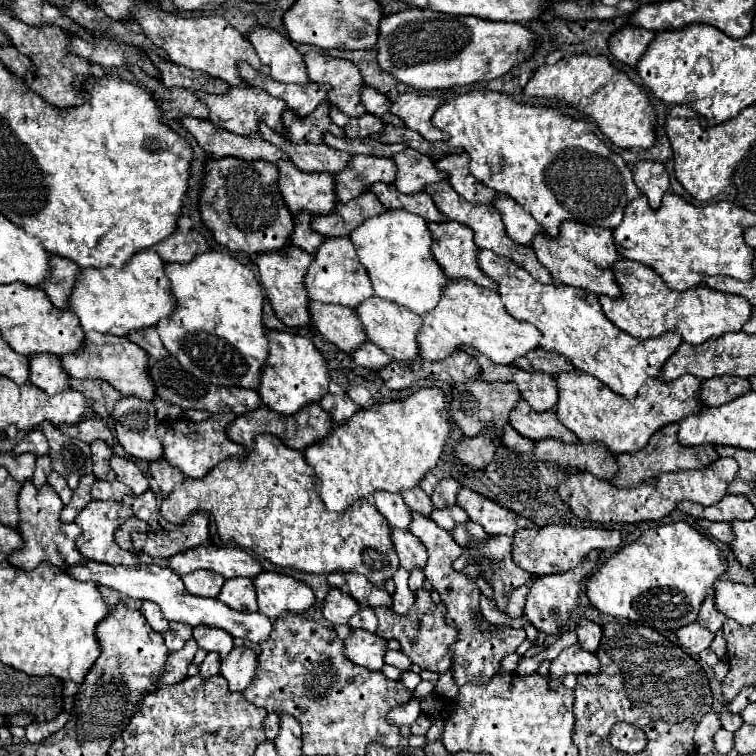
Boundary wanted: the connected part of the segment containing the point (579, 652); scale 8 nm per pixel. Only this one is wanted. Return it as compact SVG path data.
M574 644L574 646L562 650L562 654L556 660L552 660L550 680L560 680L562 676L568 676L568 674L574 674L574 676L592 674L592 676L596 676L598 672L600 672L598 656L584 652L578 644Z

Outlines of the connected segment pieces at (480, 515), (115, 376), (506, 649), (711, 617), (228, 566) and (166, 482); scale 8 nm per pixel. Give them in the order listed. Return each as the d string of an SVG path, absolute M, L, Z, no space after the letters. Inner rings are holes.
M462 488L458 492L456 504L460 508L464 508L466 514L470 516L470 520L480 524L490 536L498 536L498 534L514 536L514 532L520 528L536 528L536 524L530 522L528 518L522 518L522 516L514 514L512 510L498 506L496 502L484 498L482 494L478 494L470 488Z
M88 332L84 346L68 356L62 356L62 366L72 378L100 378L106 380L114 390L122 396L134 396L140 400L152 402L156 396L156 388L152 386L152 378L148 374L148 354L134 342L122 336L100 336L98 332Z
M412 514L412 516L414 518L410 524L410 532L414 536L418 536L428 550L428 564L424 568L424 576L432 582L434 590L442 598L442 604L446 606L446 616L444 616L446 622L450 626L458 628L458 638L448 650L452 656L452 666L450 666L452 678L454 678L456 686L464 686L468 682L488 684L492 680L492 676L498 672L502 658L506 654L512 654L526 640L526 634L524 634L524 630L496 626L496 624L490 624L488 620L476 616L476 614L480 614L480 588L476 586L476 578L482 574L482 570L480 570L482 562L472 560L472 564L468 564L462 572L456 572L452 568L452 562L464 554L464 548L458 546L452 540L450 532L440 528L434 520L416 516L416 514Z
M708 596L708 600L704 600L704 606L700 608L698 622L704 628L708 628L710 632L718 632L722 628L722 624L726 622L726 616L722 612L718 612L718 608L714 604L714 596Z
M204 544L200 548L192 548L192 552L182 552L180 556L172 556L170 568L178 574L188 574L200 568L214 570L224 578L246 576L254 578L262 572L258 560L254 560L246 550L232 548L232 546L214 546Z
M154 460L150 464L150 474L158 482L162 494L166 494L166 496L174 490L176 484L182 484L186 480L186 476L178 468L170 466L166 460Z

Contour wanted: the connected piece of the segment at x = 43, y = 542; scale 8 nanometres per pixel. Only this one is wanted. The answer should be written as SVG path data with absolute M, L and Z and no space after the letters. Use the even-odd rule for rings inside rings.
M30 482L22 484L18 508L20 508L20 536L24 538L24 548L10 554L8 562L12 566L20 570L34 570L38 564L50 562L52 566L66 570L70 566L86 564L86 558L76 550L76 540L82 534L82 528L78 524L60 522L60 512L64 504L52 486L44 484L44 488L34 488Z

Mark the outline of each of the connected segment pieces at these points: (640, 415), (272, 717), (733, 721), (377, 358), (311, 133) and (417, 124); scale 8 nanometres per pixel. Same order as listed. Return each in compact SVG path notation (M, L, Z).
M560 372L558 374L558 420L584 442L604 442L608 452L632 454L646 448L652 434L686 416L700 414L706 404L698 398L700 380L696 376L680 376L672 382L648 380L646 392L636 398L626 398L612 392L606 384L588 376L586 372Z
M268 714L264 720L264 732L266 732L266 740L274 740L280 732L280 716L276 714Z
M720 714L720 716L722 716L722 726L730 732L736 732L744 724L744 720L738 714Z
M366 342L362 348L358 348L354 354L352 354L352 360L358 364L358 366L364 366L368 370L382 370L384 366L388 366L392 362L392 358L388 354L384 354L384 350L376 348L376 344L372 342Z
M320 104L320 108L312 112L312 116L292 120L292 110L286 110L284 126L288 128L288 140L292 140L294 144L322 144L326 132L338 138L346 136L344 130L330 120L328 112L330 112L330 104Z
M408 92L408 94L402 94L392 104L390 112L400 116L404 124L416 130L424 140L440 142L440 140L446 140L446 134L432 124L432 116L438 110L438 106L440 106L440 100L434 96L428 96L428 94L422 96L416 92Z

